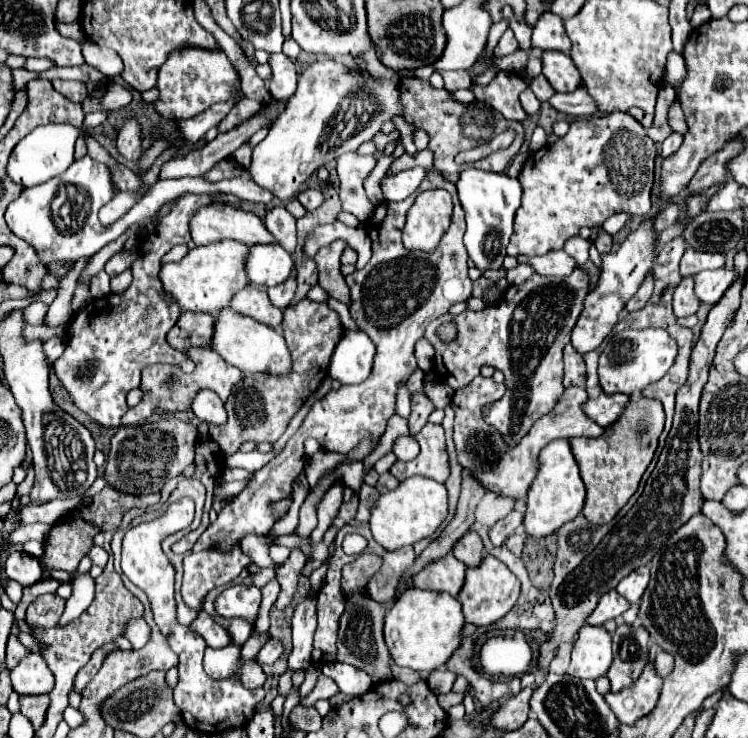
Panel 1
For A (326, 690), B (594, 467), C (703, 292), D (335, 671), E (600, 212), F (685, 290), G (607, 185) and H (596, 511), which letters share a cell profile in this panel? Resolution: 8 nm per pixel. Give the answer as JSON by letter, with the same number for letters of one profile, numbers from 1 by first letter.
{"A":1,"B":2,"C":3,"D":4,"E":5,"F":6,"G":5,"H":2}

